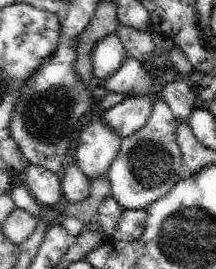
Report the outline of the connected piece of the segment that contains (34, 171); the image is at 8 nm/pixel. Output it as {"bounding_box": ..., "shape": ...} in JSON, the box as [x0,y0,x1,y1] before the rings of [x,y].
{"bounding_box":[25,164,63,207],"shape":[[[32,164],[26,168],[25,174],[25,186],[41,207],[50,207],[60,200],[63,194],[61,174],[52,173],[43,166]]]}

